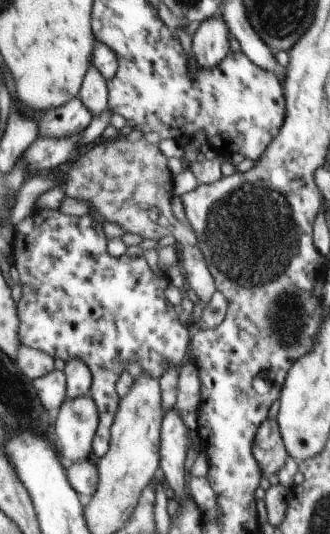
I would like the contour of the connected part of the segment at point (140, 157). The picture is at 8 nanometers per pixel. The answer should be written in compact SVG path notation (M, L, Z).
M118 136L100 140L79 154L60 187L67 196L88 203L97 217L119 224L127 234L173 243L178 249L178 264L185 288L195 293L197 304L205 306L216 293L215 280L198 247L195 232L171 213L173 184L173 176L165 167L165 157L155 144L150 144L144 137L131 142L125 136Z

